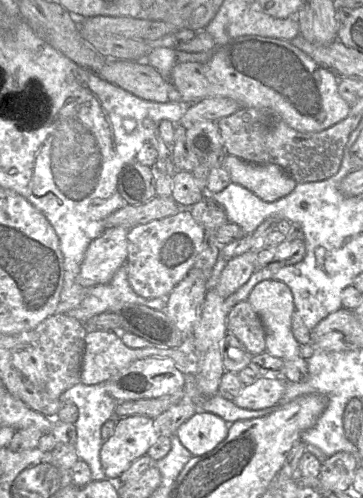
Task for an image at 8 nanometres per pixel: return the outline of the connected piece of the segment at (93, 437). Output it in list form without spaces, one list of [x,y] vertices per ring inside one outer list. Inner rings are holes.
[[[81,381],[62,393],[60,402],[61,405],[73,403],[78,409],[78,418],[74,423],[76,427],[75,448],[78,458],[90,467],[92,481],[106,479],[100,462],[100,449],[103,443],[101,427],[108,419],[115,417],[118,402],[107,392],[103,384],[87,385]]]

